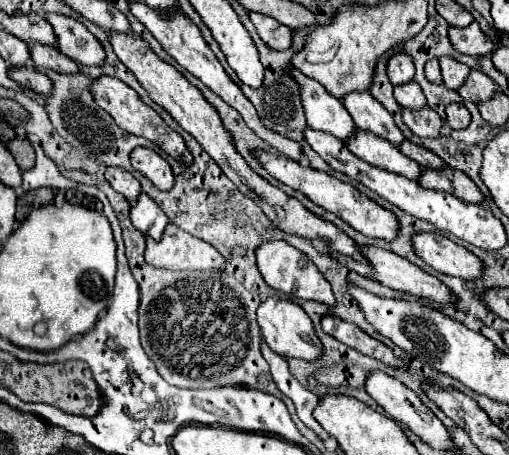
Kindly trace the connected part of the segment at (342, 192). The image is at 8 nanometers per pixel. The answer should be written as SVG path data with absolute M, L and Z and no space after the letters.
M254 151L254 157L260 161L260 165L278 181L282 181L284 185L304 193L310 201L314 201L316 205L320 205L326 211L332 211L334 215L338 215L340 219L344 219L350 227L354 227L356 231L360 231L366 237L380 237L386 241L392 241L398 235L398 223L392 211L380 207L378 203L374 203L372 199L368 199L364 193L360 193L356 187L352 187L350 183L344 183L324 171L316 171L312 167L302 167L300 163L284 157L284 155L274 155L270 151Z

